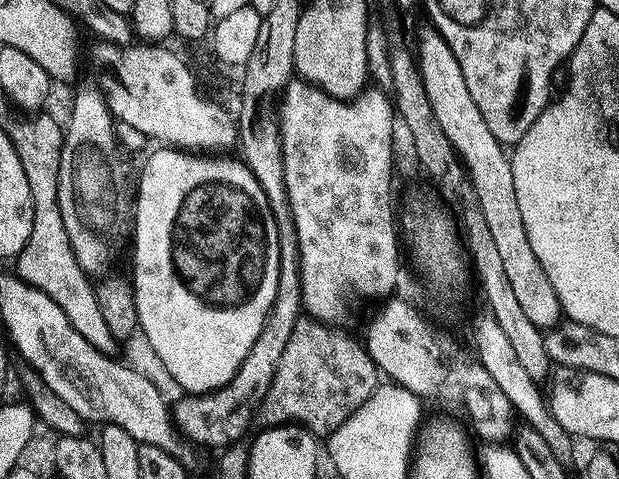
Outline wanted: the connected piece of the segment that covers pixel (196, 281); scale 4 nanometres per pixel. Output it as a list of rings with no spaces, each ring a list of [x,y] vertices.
[[[157,150],[145,164],[141,172],[141,189],[135,192],[135,235],[133,240],[132,289],[136,295],[137,314],[140,331],[145,331],[155,355],[161,359],[169,376],[182,388],[185,394],[204,394],[225,388],[235,378],[243,362],[253,353],[255,342],[263,330],[265,320],[273,309],[277,298],[281,274],[281,231],[277,225],[277,215],[269,204],[263,186],[251,174],[251,170],[240,159],[206,158],[201,154],[190,154],[184,150]]]

